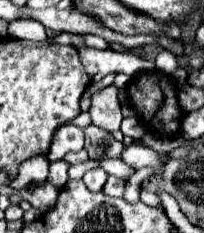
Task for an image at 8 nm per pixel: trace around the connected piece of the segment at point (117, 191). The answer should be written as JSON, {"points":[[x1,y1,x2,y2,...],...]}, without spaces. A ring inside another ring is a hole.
{"points":[[109,176,102,191,107,196,122,197,125,191,126,184,124,180,116,178,116,176]]}

